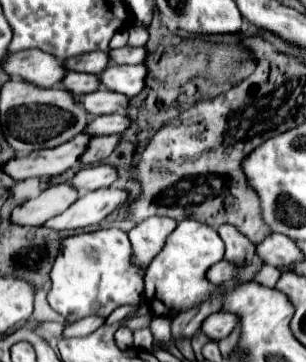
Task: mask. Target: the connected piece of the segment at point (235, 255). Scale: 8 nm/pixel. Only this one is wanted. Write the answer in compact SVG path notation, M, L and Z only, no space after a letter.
M218 225L216 231L226 245L224 259L236 261L236 263L256 259L256 245L248 237L244 237L242 233L238 233L238 229L234 229L234 225Z

